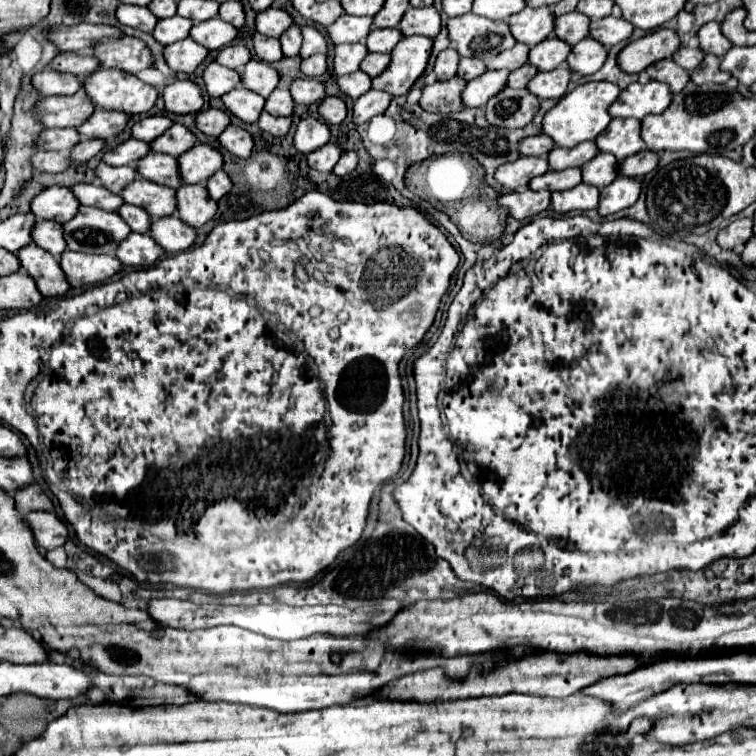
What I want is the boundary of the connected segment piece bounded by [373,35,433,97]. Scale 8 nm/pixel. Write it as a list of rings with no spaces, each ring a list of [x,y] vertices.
[[[423,35],[403,37],[399,47],[391,53],[391,67],[373,79],[373,89],[383,89],[387,93],[405,95],[411,85],[425,73],[433,49],[433,39]]]

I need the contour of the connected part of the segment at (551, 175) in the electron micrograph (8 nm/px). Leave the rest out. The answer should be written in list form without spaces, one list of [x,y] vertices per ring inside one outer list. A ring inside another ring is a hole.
[[[571,167],[571,169],[563,169],[563,171],[547,171],[545,175],[531,179],[529,187],[535,191],[541,191],[541,189],[565,191],[565,189],[571,189],[579,183],[581,183],[581,169]]]

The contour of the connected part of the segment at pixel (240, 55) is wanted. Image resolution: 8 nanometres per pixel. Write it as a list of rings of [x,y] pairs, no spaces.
[[[235,43],[235,45],[229,45],[229,47],[221,49],[215,61],[219,65],[225,65],[229,69],[239,71],[239,69],[243,69],[251,61],[251,51],[243,43]]]

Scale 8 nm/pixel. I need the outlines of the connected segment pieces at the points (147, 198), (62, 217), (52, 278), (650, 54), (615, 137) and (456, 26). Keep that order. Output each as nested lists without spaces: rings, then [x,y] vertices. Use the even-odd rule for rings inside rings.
[[[143,177],[127,185],[127,191],[123,191],[123,199],[125,203],[143,207],[151,215],[151,219],[167,217],[177,211],[175,189],[163,187],[159,183],[151,183]]]
[[[53,185],[31,201],[31,211],[35,213],[37,219],[51,219],[57,223],[67,223],[77,215],[79,205],[81,205],[79,199],[75,199],[69,187]]]
[[[35,243],[23,247],[17,257],[21,259],[21,267],[35,279],[37,289],[45,295],[45,297],[63,297],[69,293],[71,285],[59,265],[59,261],[43,251],[41,247],[37,247]]]
[[[657,29],[637,41],[631,41],[619,53],[619,67],[625,73],[641,73],[649,65],[669,59],[679,49],[679,35],[671,29]]]
[[[613,119],[607,127],[607,131],[603,131],[603,135],[599,135],[595,139],[599,151],[607,151],[613,153],[617,157],[617,161],[623,161],[629,155],[639,153],[639,149],[645,149],[645,143],[641,139],[641,121],[639,119]]]
[[[473,13],[449,19],[447,27],[449,27],[449,37],[453,43],[457,43],[457,51],[461,57],[479,57],[483,61],[489,61],[517,43],[505,21],[493,21]],[[487,35],[499,35],[501,39],[493,47],[489,45]]]

